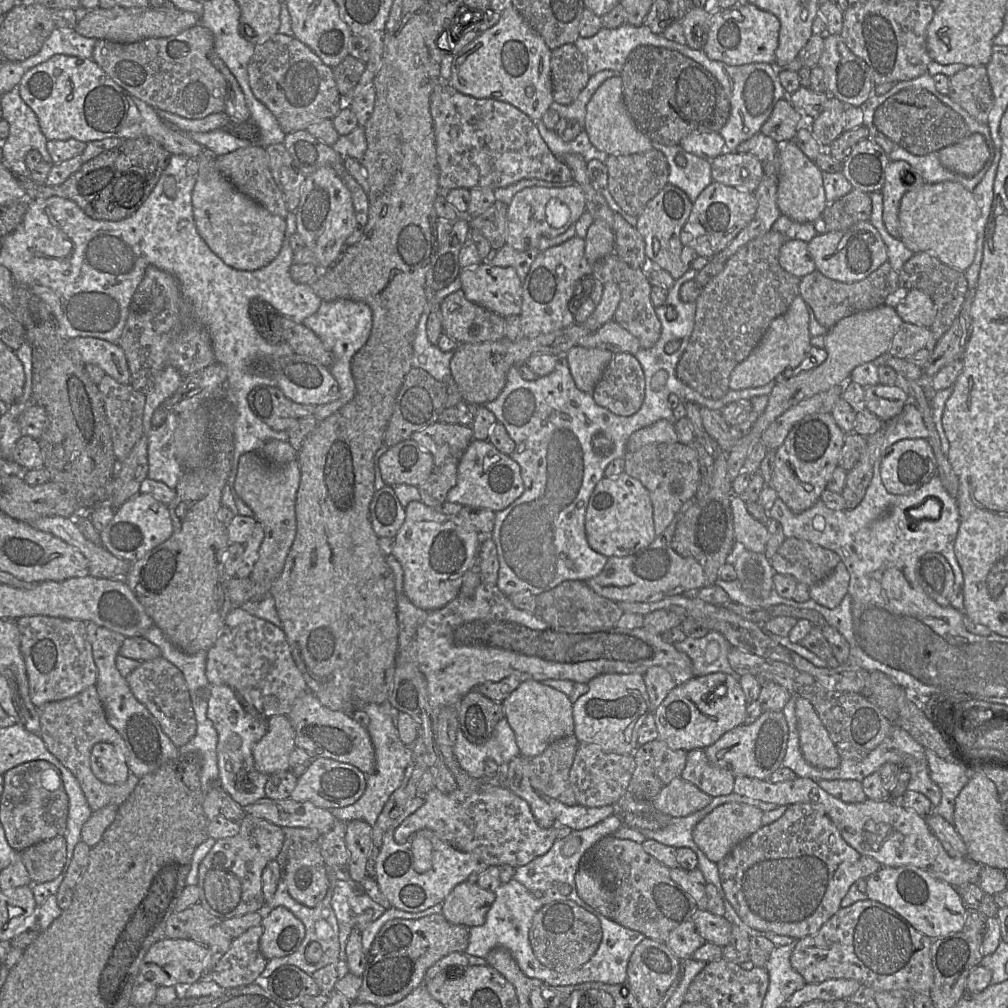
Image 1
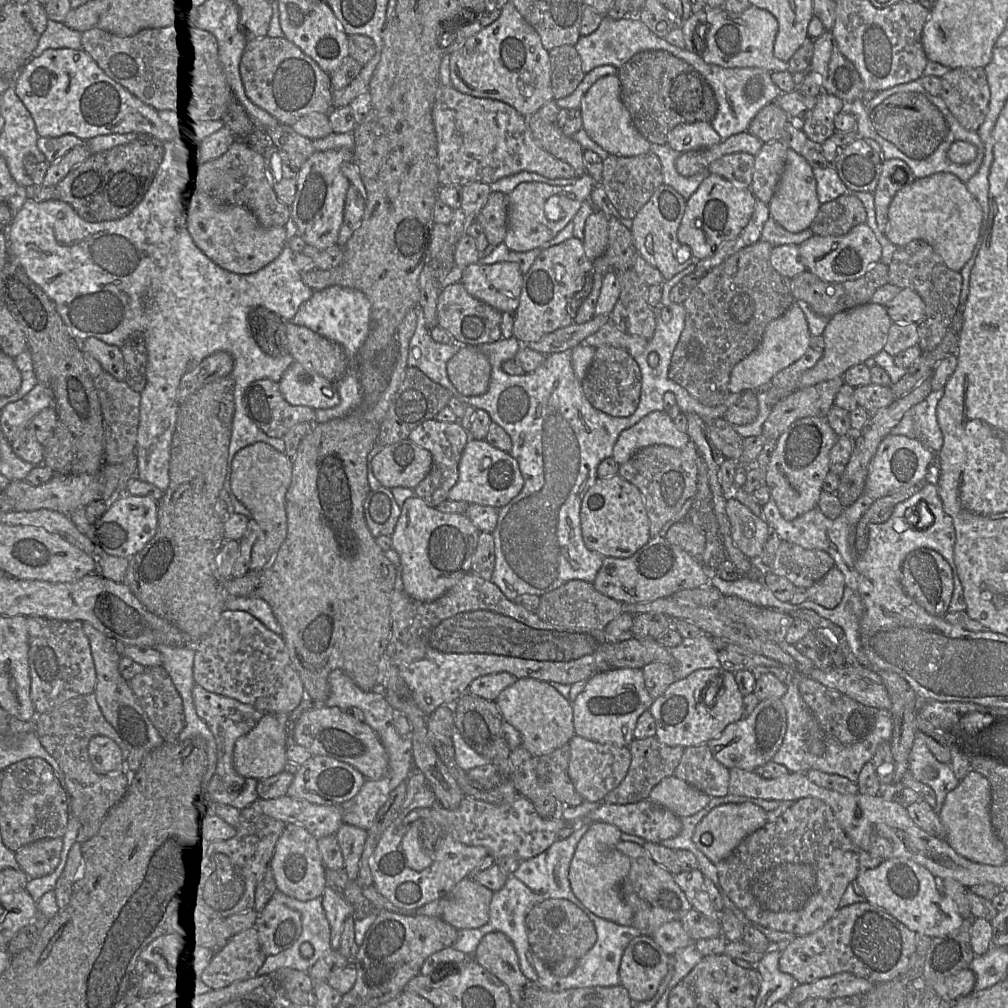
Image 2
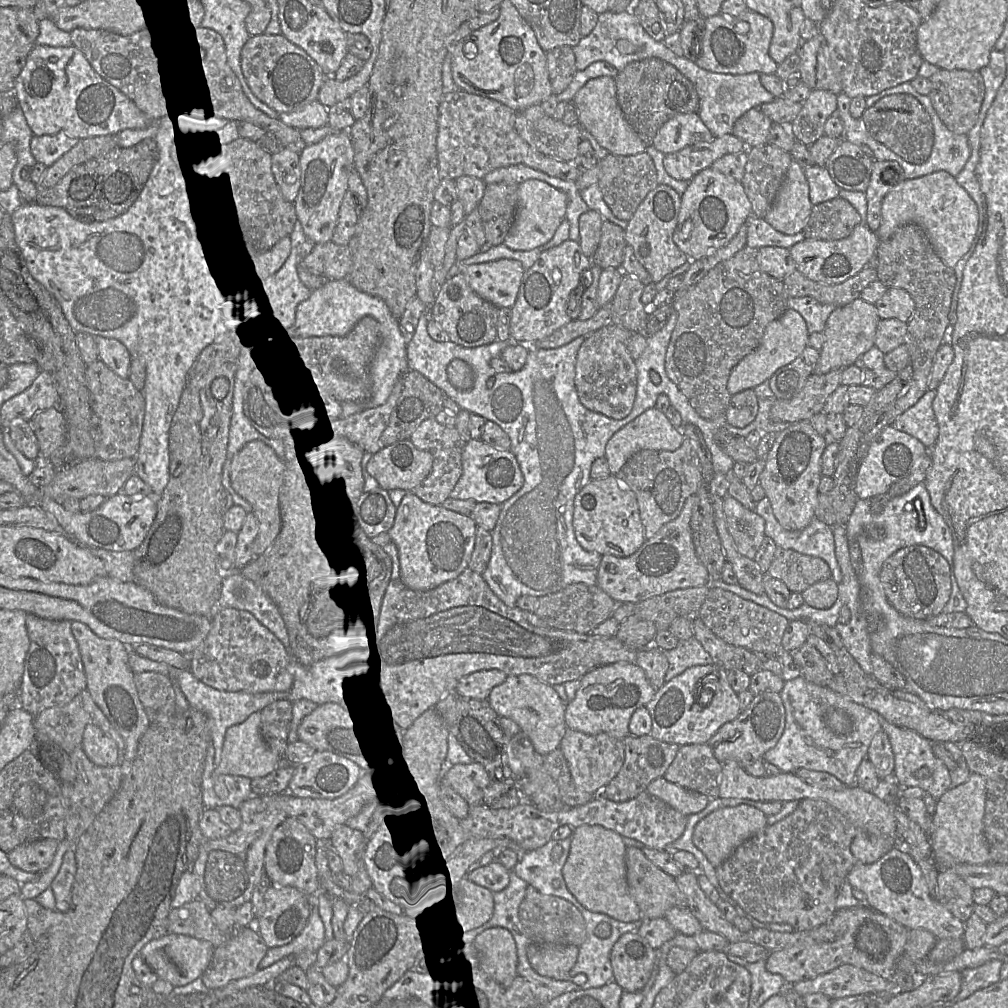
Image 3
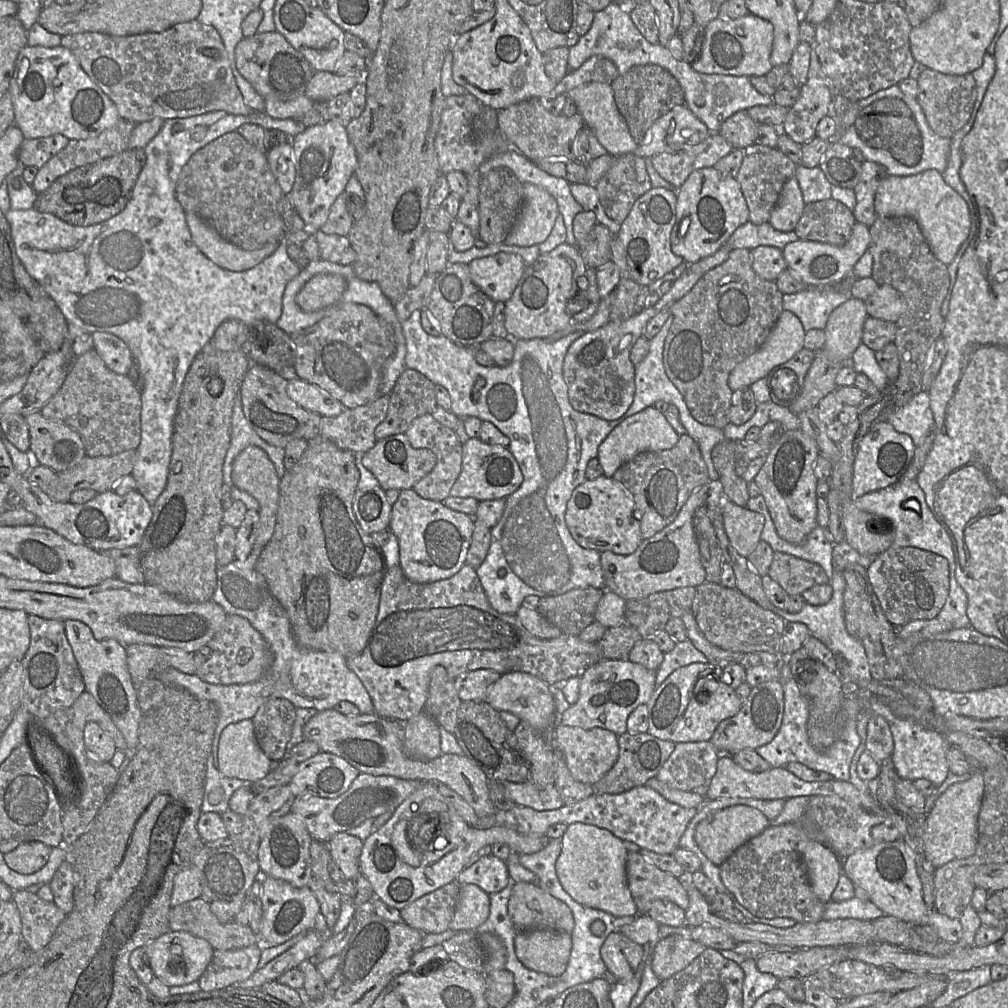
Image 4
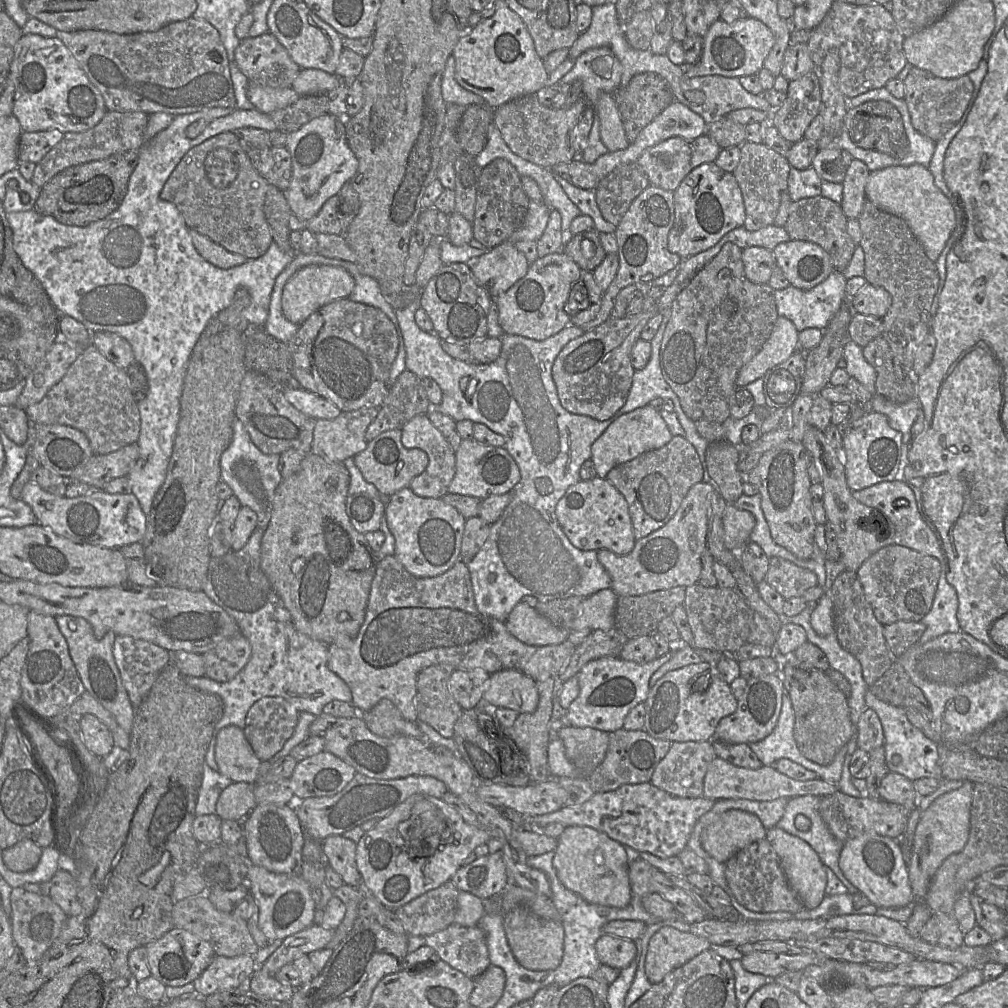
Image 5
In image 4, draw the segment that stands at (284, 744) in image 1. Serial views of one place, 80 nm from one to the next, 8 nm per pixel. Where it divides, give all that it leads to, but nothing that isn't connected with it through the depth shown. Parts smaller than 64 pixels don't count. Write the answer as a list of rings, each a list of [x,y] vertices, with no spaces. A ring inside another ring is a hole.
[[[252,719],[229,724],[218,744],[218,771],[229,778],[252,784],[271,771],[271,763],[260,748]]]

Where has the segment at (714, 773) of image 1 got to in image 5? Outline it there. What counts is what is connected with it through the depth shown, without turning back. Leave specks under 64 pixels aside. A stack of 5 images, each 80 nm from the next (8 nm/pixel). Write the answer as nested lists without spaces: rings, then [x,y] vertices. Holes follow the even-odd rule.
[[[712,741],[672,742],[668,753],[658,763],[649,783],[668,794],[682,798],[703,797],[703,782],[708,765],[715,758]]]

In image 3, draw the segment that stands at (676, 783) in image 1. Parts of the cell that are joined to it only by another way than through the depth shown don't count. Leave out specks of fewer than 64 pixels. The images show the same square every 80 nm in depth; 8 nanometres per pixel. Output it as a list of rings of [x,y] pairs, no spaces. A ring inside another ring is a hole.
[[[663,777],[653,780],[646,791],[685,816],[702,811],[710,801],[707,796],[671,783]]]

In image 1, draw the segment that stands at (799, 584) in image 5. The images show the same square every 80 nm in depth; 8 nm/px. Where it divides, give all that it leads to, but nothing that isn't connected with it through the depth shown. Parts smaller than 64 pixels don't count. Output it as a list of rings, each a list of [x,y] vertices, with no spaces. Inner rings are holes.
[[[790,537],[770,561],[777,574],[791,575],[798,583],[813,586],[829,576],[841,559],[831,550]]]

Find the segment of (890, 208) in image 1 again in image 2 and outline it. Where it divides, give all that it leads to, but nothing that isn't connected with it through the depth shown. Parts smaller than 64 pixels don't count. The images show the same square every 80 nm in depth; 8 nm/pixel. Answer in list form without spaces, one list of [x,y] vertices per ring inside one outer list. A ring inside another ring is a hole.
[[[889,159],[882,164],[878,185],[873,192],[876,220],[879,230],[886,232],[889,221],[889,206],[898,191],[912,184],[917,177],[902,160]]]

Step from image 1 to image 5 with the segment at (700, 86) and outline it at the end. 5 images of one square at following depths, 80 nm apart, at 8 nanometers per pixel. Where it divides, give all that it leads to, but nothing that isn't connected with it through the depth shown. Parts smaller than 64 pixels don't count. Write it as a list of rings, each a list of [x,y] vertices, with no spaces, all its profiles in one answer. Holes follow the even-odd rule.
[[[654,72],[635,75],[626,86],[619,87],[613,95],[630,143],[676,101],[669,83]]]

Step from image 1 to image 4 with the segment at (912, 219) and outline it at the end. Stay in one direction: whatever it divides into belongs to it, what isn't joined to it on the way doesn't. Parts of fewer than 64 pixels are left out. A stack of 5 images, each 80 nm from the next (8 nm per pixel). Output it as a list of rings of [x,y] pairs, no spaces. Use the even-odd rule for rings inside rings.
[[[935,169],[909,176],[889,175],[882,179],[875,194],[875,210],[881,217],[911,217],[916,220],[933,254],[945,265],[953,262],[971,229],[967,201]]]

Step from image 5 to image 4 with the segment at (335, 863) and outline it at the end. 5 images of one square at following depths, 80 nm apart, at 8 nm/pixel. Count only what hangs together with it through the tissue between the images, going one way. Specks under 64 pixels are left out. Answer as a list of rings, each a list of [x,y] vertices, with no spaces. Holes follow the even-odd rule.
[[[340,832],[328,842],[331,858],[336,862],[346,879],[352,880],[360,873],[359,857],[364,841],[360,838]]]

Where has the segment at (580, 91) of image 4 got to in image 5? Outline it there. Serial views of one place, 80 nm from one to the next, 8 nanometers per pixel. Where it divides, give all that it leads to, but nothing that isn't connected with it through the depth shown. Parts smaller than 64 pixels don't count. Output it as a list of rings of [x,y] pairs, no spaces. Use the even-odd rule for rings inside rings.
[[[601,93],[592,106],[600,120],[600,137],[609,152],[616,152],[630,145],[613,93]]]

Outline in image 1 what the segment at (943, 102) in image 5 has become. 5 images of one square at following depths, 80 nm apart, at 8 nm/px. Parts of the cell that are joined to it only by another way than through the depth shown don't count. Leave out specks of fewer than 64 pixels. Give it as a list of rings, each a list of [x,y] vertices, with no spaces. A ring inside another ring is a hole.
[[[986,65],[969,66],[949,77],[947,95],[975,120],[987,124],[994,95]]]

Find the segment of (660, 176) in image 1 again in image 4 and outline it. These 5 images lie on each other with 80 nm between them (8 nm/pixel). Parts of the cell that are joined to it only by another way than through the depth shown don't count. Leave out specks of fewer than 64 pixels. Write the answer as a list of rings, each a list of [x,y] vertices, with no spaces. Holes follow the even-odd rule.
[[[634,153],[616,156],[595,188],[608,217],[623,223],[634,203],[652,188],[646,159]]]

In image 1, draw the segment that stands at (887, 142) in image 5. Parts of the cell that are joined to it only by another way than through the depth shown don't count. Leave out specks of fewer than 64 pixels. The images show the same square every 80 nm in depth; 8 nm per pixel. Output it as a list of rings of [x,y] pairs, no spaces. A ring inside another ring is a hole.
[[[923,88],[901,90],[889,97],[873,112],[872,127],[918,156],[939,151],[973,134],[959,113]]]

